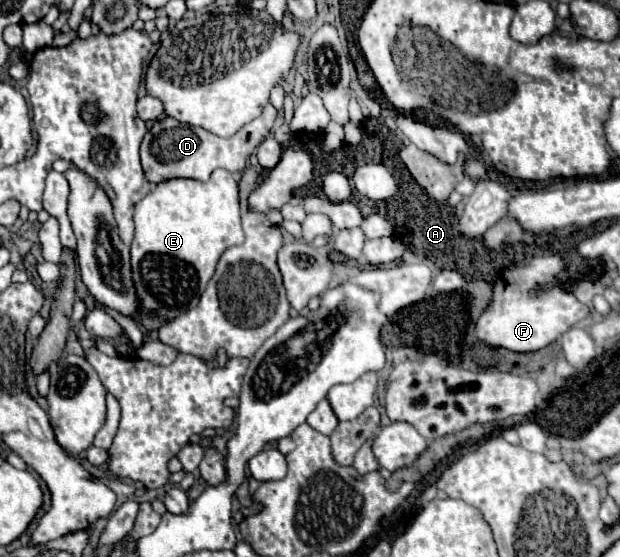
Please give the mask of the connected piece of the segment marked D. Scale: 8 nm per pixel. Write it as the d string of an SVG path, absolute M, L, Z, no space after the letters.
M268 104L256 120L242 126L232 138L220 138L200 126L188 126L178 122L176 118L162 116L160 120L154 120L152 128L146 132L140 144L142 170L152 184L160 184L172 178L192 178L206 182L216 168L224 168L228 172L244 172L250 154L266 136L270 136L274 122L276 110Z

